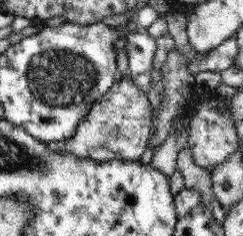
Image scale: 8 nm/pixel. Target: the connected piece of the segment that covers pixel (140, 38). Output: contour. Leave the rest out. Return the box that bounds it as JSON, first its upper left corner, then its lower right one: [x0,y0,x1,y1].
[127,30,157,82]

